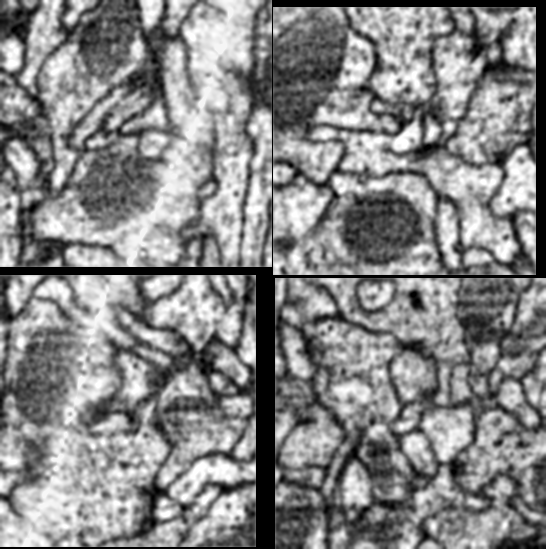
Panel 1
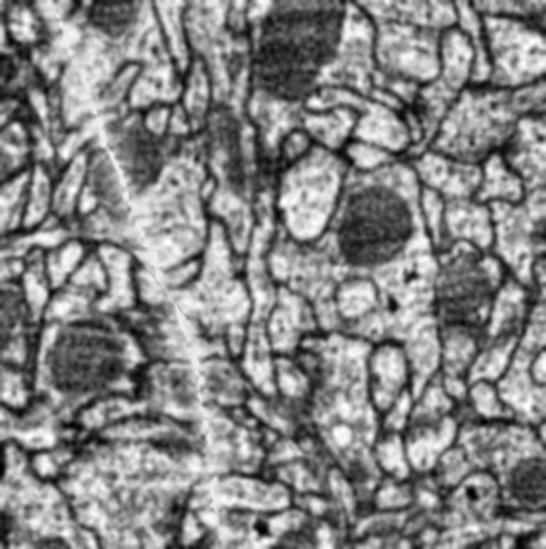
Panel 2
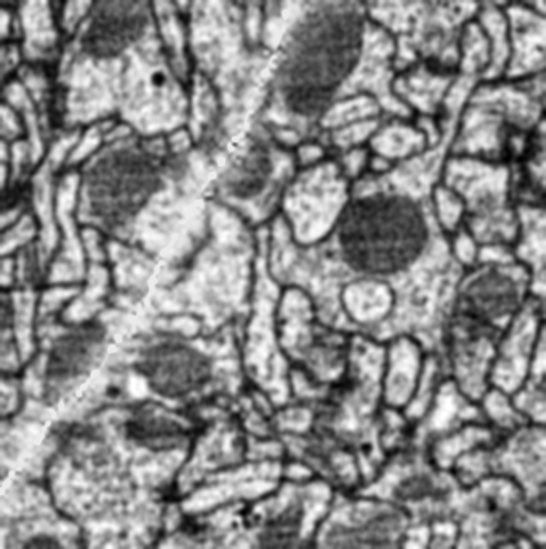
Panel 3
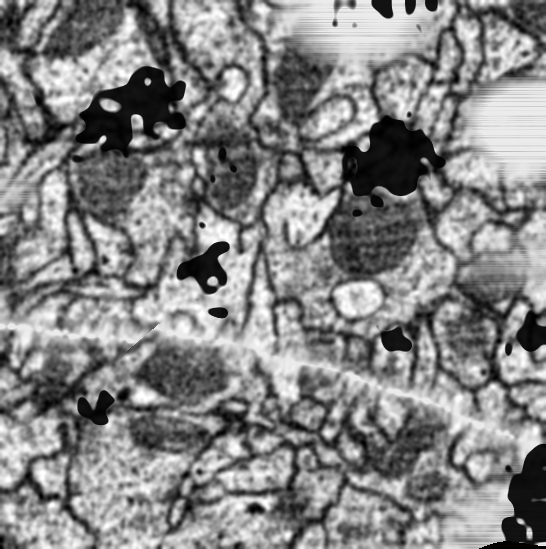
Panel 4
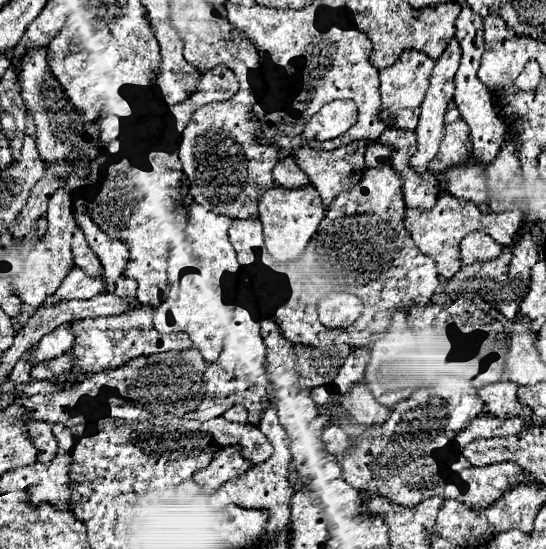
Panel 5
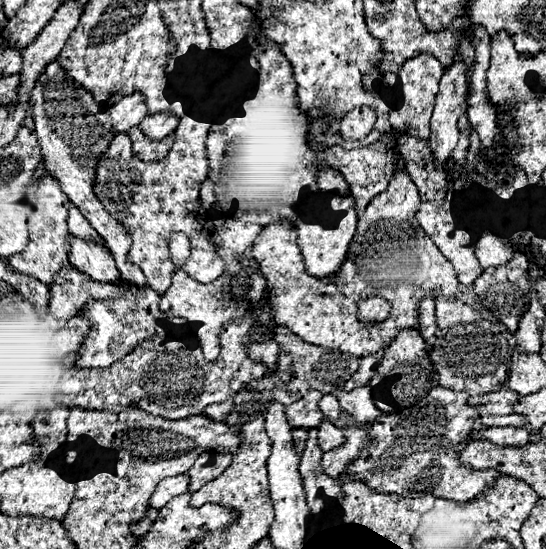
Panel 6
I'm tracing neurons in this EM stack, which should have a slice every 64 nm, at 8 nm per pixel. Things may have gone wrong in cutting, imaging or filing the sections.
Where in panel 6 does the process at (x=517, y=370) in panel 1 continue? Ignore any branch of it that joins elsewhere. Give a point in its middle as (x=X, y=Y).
(x=529, y=374)

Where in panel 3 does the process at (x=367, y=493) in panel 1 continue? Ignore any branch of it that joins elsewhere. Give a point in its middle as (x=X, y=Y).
(x=341, y=459)

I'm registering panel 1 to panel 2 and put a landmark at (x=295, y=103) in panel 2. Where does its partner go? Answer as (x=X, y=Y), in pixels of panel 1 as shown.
(x=290, y=136)

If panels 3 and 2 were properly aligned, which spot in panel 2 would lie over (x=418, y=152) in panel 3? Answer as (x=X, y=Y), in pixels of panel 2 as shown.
(x=402, y=144)

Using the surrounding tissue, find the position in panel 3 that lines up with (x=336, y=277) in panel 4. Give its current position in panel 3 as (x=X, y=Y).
(x=347, y=276)

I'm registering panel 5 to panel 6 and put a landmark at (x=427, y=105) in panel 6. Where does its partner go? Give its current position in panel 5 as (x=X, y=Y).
(x=414, y=96)

